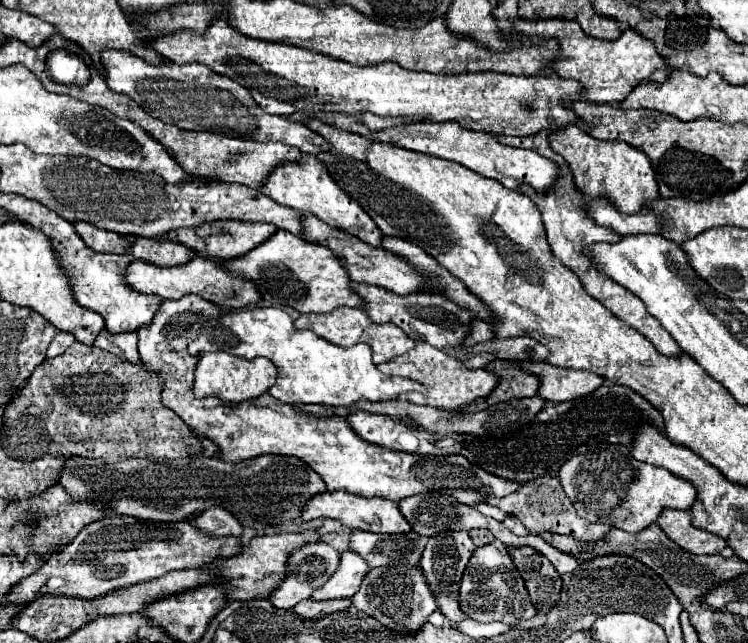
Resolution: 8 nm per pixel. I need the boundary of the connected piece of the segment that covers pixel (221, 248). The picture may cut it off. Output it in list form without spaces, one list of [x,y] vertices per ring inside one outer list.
[[[219,219],[219,221],[209,221],[209,223],[203,223],[197,227],[177,229],[177,231],[167,233],[165,237],[179,241],[183,245],[189,245],[191,249],[197,249],[197,253],[203,257],[209,255],[215,259],[235,259],[235,257],[249,253],[263,241],[267,241],[275,231],[277,231],[277,227],[271,223],[247,223],[247,221],[235,221],[235,219]]]

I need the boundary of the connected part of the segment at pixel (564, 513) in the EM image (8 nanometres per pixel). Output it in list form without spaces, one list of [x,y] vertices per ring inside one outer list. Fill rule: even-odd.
[[[543,477],[543,479],[535,479],[529,483],[525,483],[519,491],[507,495],[507,497],[491,497],[487,499],[487,503],[503,509],[507,515],[515,515],[521,519],[521,523],[531,529],[533,533],[543,533],[543,531],[551,531],[551,533],[559,533],[559,535],[569,535],[581,541],[597,541],[597,539],[605,539],[607,533],[611,531],[611,525],[599,525],[599,523],[591,523],[585,517],[579,517],[575,507],[571,505],[571,499],[563,493],[563,487],[559,483],[557,477]]]

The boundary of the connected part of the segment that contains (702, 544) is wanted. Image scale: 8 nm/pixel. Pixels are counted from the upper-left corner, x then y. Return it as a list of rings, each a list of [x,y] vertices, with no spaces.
[[[663,509],[657,523],[669,539],[673,539],[681,549],[695,555],[715,555],[721,553],[721,549],[727,545],[723,537],[697,529],[691,523],[691,511]]]

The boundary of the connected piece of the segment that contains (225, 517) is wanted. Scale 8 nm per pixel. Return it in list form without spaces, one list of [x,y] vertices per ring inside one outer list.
[[[211,507],[207,511],[203,511],[197,519],[195,525],[209,533],[209,535],[217,535],[217,537],[229,537],[229,535],[241,535],[243,527],[239,525],[239,521],[225,509],[221,507]]]

